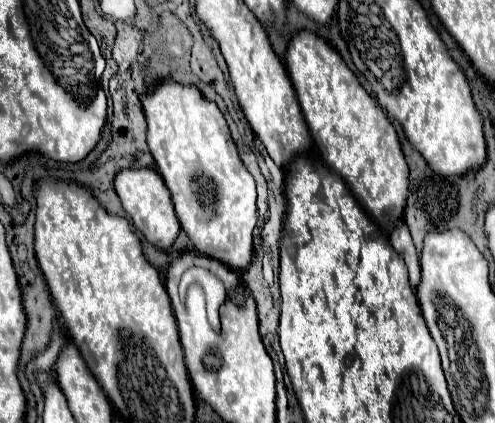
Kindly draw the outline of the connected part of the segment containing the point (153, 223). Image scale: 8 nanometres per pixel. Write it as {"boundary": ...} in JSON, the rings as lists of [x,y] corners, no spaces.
{"boundary":[[[123,169],[115,177],[115,191],[123,203],[123,209],[133,219],[135,229],[157,249],[171,249],[179,235],[179,221],[161,175],[155,169]]]}

